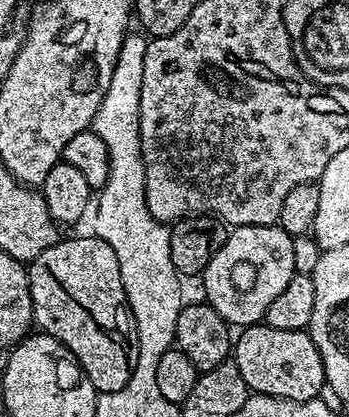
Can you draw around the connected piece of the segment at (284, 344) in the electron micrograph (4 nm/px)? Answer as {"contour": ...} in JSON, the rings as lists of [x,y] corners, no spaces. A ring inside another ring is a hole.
{"contour":[[[264,322],[251,324],[240,329],[241,337],[236,337],[231,348],[231,359],[239,366],[239,374],[243,374],[243,382],[250,393],[259,396],[274,396],[284,400],[316,400],[326,387],[323,362],[319,358],[319,350],[309,337],[308,331],[275,330]]]}

